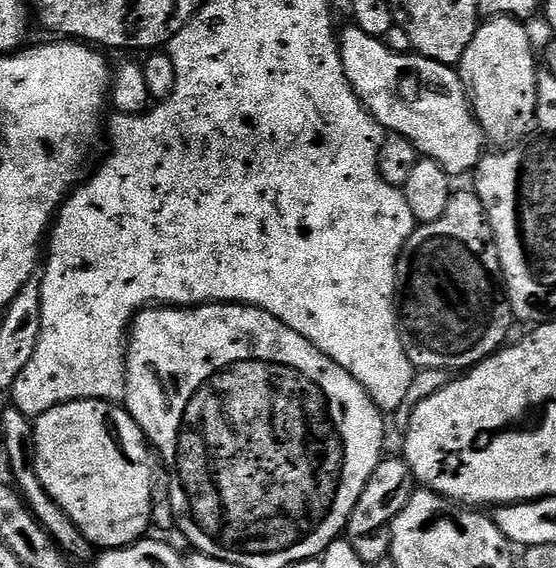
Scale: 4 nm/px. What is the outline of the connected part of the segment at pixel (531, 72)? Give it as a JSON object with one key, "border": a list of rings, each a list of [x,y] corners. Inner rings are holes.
{"border":[[[511,17],[481,22],[480,28],[474,33],[474,41],[470,41],[458,64],[460,80],[464,82],[464,91],[484,131],[484,138],[491,146],[493,143],[496,149],[507,149],[525,142],[533,134],[536,125],[538,51],[532,48],[532,35],[524,27],[527,26],[521,20]]]}

